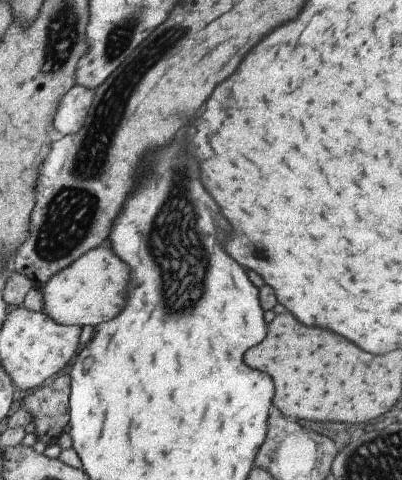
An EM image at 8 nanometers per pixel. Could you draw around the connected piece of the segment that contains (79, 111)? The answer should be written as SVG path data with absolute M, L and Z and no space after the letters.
M75 84L59 102L54 127L63 135L74 134L83 127L96 90Z

